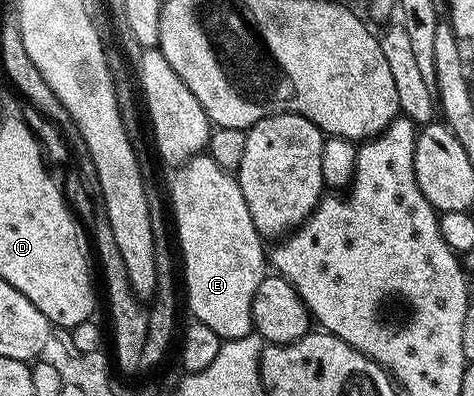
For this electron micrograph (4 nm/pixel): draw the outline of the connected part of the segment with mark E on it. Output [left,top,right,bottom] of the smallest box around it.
[168,155,268,341]

